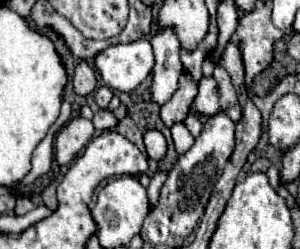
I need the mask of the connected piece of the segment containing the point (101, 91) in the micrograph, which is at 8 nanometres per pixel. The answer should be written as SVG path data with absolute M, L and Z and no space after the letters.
M101 86L101 88L97 88L97 90L95 90L93 98L95 98L95 104L97 104L99 108L107 108L109 100L113 98L113 90L111 90L111 88L107 88L107 86Z

